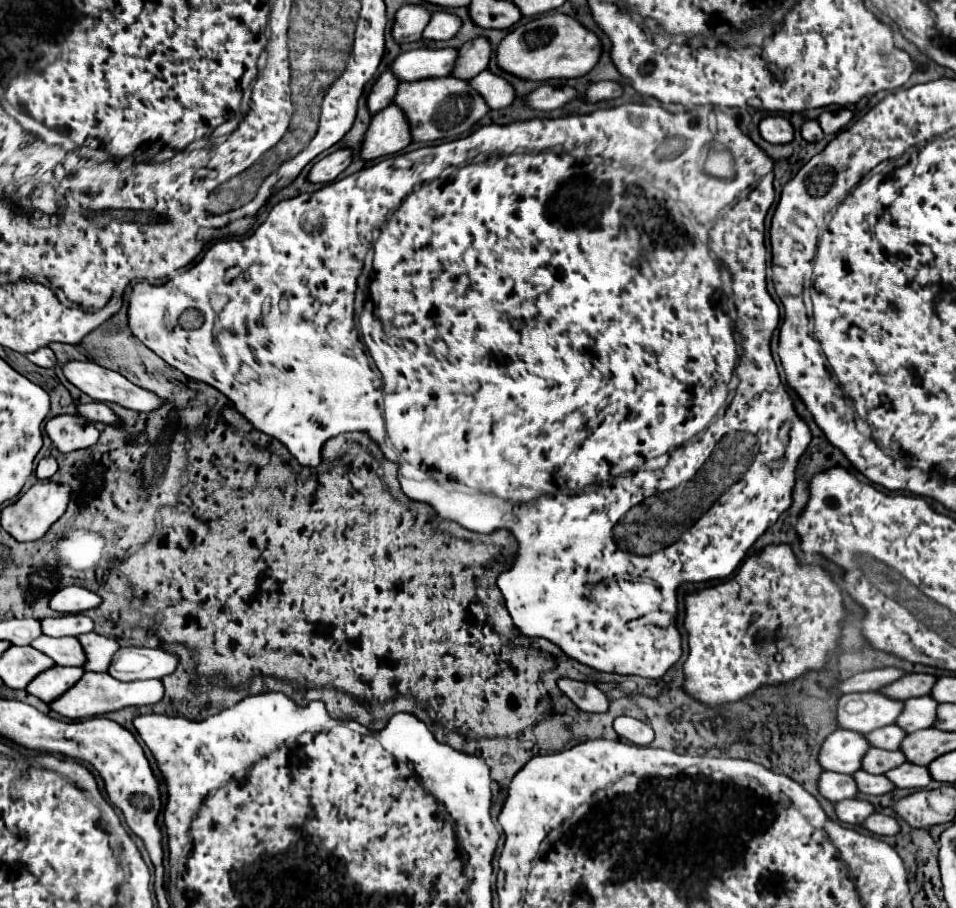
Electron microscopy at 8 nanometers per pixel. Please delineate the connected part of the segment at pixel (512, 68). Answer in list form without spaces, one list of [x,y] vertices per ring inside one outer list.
[[[543,14],[513,28],[497,48],[497,64],[519,78],[549,80],[549,78],[579,78],[591,72],[603,52],[603,44],[595,32],[587,30],[579,20],[567,14]]]

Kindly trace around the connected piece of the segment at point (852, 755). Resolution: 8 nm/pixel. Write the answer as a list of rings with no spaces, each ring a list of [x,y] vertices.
[[[839,728],[823,742],[819,752],[819,764],[823,766],[823,770],[855,774],[857,770],[861,770],[863,756],[869,748],[871,744],[865,734]]]

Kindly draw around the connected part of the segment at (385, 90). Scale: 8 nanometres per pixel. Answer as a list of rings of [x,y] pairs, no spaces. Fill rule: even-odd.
[[[387,70],[379,76],[379,80],[373,84],[373,90],[367,98],[367,106],[369,106],[371,114],[377,114],[379,110],[383,110],[387,104],[393,102],[397,86],[399,86],[399,80],[391,70]]]

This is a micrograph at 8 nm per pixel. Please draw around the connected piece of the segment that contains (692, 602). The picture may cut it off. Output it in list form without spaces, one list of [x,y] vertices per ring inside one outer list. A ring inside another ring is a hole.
[[[769,544],[761,552],[751,554],[733,578],[685,594],[683,626],[689,634],[689,656],[683,664],[683,690],[689,698],[709,708],[717,708],[745,700],[761,686],[793,682],[803,676],[803,672],[827,664],[827,652],[833,652],[835,644],[839,644],[841,620],[847,614],[843,592],[839,584],[833,582],[829,570],[815,562],[801,566],[789,544]]]

